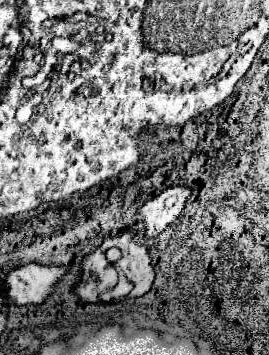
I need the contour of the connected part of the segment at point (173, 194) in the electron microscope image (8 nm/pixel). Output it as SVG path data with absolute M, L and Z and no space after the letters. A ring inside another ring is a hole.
M171 186L167 190L163 190L161 194L157 194L155 198L147 200L139 208L139 214L143 216L143 224L145 224L145 236L151 238L151 236L163 232L163 228L169 226L181 214L189 196L191 196L191 192L187 188Z

